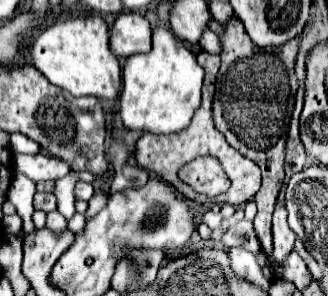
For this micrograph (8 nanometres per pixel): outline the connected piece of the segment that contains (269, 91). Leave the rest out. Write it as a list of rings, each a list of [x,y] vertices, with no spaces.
[[[234,16],[224,24],[224,32],[218,36],[222,44],[222,66],[216,78],[216,94],[212,102],[214,126],[224,134],[226,142],[242,152],[246,158],[256,162],[262,170],[262,188],[254,196],[258,204],[258,214],[254,218],[254,228],[260,240],[262,250],[268,254],[270,262],[276,270],[276,280],[280,278],[280,266],[272,260],[272,212],[278,192],[284,180],[284,156],[286,156],[286,140],[290,130],[290,112],[288,102],[296,100],[298,78],[296,78],[296,56],[300,36],[292,38],[288,44],[280,48],[256,48],[250,36],[244,30],[244,24]]]

